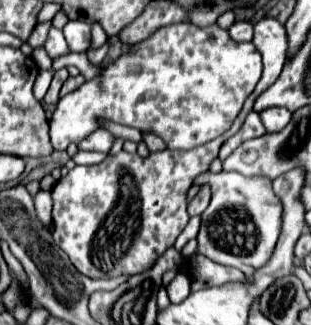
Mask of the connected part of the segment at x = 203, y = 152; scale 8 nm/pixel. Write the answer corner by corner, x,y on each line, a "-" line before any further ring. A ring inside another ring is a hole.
263,18
255,22
255,48
263,56
263,76
259,84
253,90
253,96
249,96
243,104
243,110
239,112
233,126
219,138
191,150
163,150
153,152
147,158
141,158
137,154
121,152
117,156
107,156
101,164
95,166
75,166
69,170
65,178
59,180
59,184
53,186
53,222
55,222
55,240
59,246
67,252
73,266
89,276
89,278
113,278
119,274
139,274
143,270
149,270
155,260
177,240
177,236
183,232
183,228
189,222
187,214
187,190
191,188
195,176
209,170
209,164
217,158
221,144
231,138
245,122
245,116
253,110
253,104
261,92
265,92
281,74
285,62
283,62
283,50
287,50
287,34
283,34
283,24
279,24
275,18

